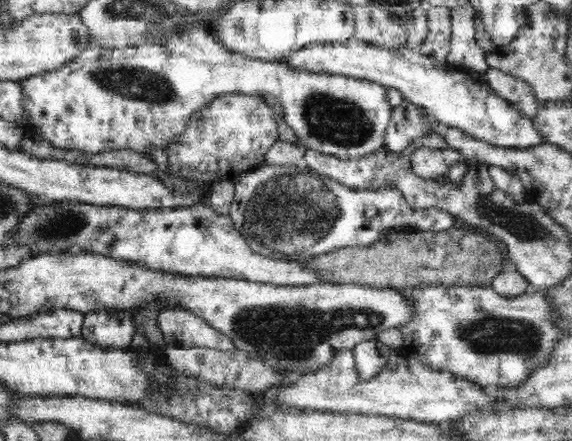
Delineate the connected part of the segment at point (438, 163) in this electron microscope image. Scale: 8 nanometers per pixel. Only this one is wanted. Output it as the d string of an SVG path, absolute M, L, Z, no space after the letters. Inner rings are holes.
M426 146L413 148L411 166L418 177L427 180L448 173L451 167L464 160L457 149L434 149Z

